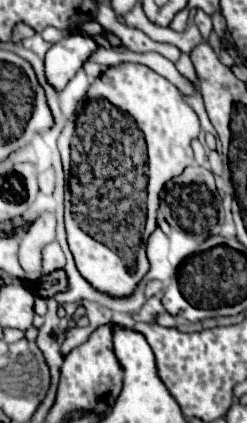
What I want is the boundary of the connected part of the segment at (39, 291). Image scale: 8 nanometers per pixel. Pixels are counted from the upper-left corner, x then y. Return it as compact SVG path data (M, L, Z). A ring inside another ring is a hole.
M57 270L57 272L51 272L47 276L39 278L37 282L35 280L21 280L21 284L27 286L35 296L51 298L53 294L63 292L67 288L67 278L65 278L63 270Z

